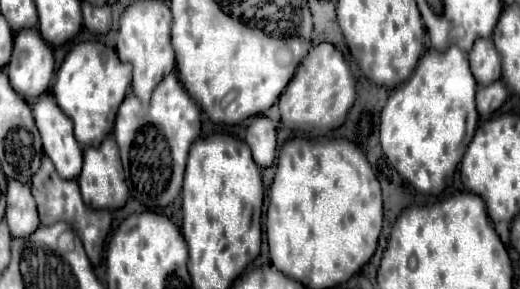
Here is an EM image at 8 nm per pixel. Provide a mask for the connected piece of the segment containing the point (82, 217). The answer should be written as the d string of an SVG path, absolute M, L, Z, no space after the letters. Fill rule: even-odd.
M47 156L41 158L41 170L37 170L37 174L33 176L31 190L33 190L33 196L37 200L41 224L53 224L59 220L69 222L75 228L75 232L79 234L79 238L83 240L83 246L85 246L89 260L97 266L101 260L101 254L103 254L105 238L107 238L109 228L111 228L111 212L109 210L89 210L89 206L85 206L85 202L81 200L81 192L77 190L77 182L61 178L57 174L53 162Z

